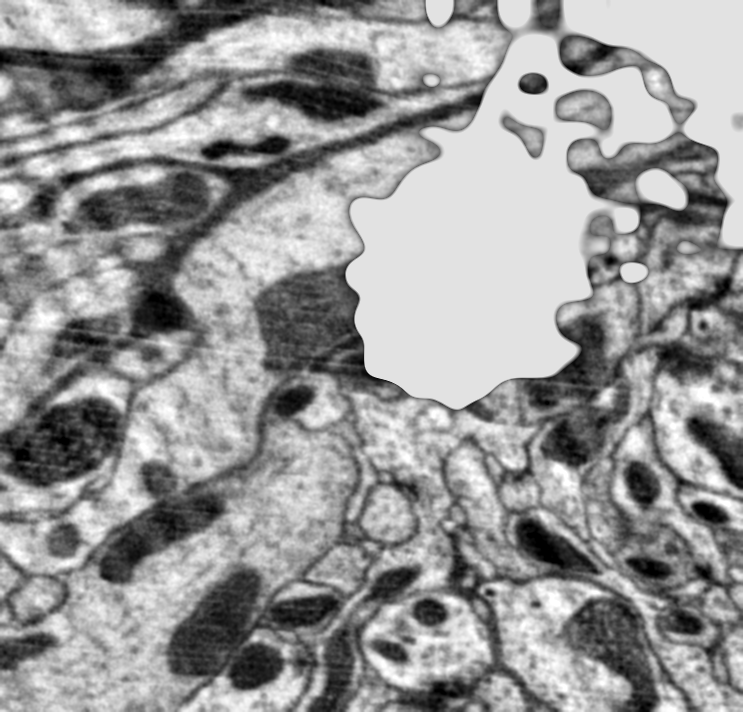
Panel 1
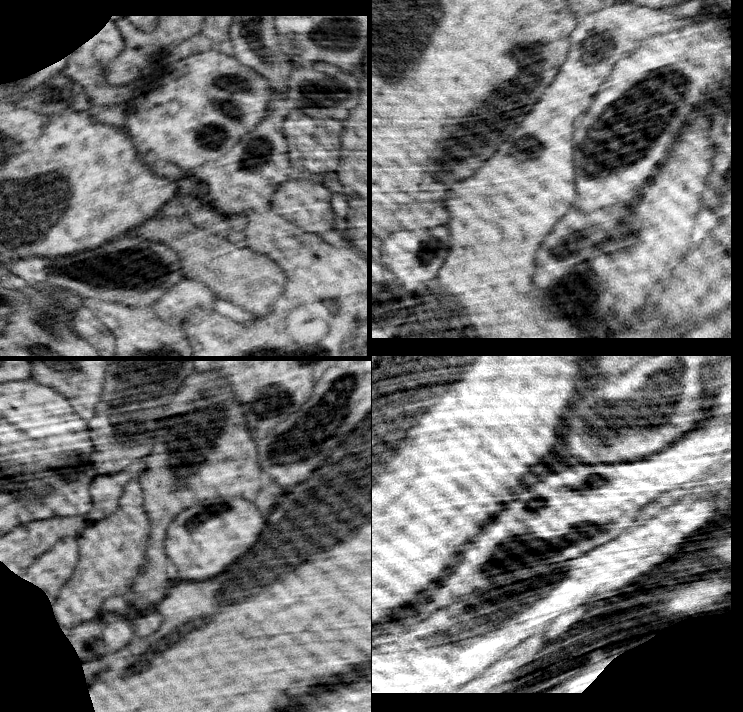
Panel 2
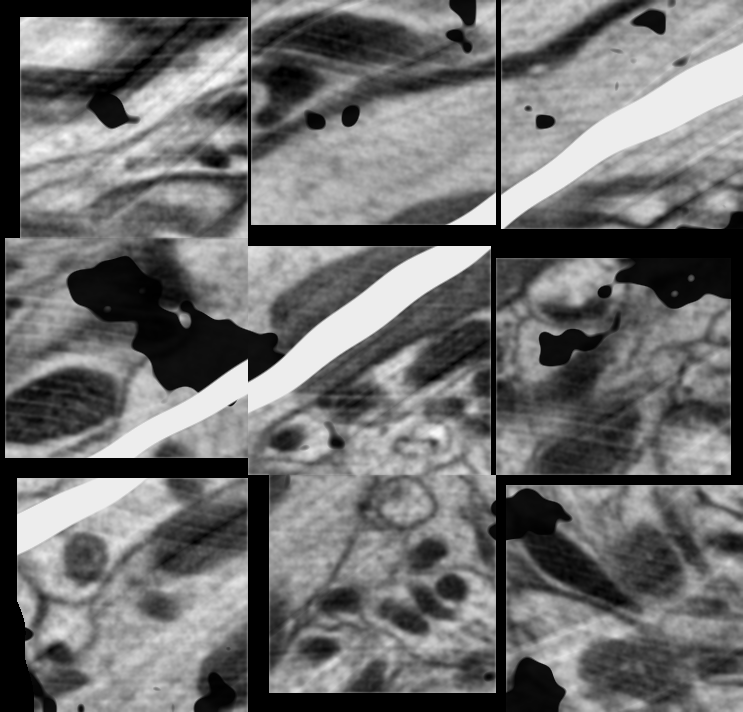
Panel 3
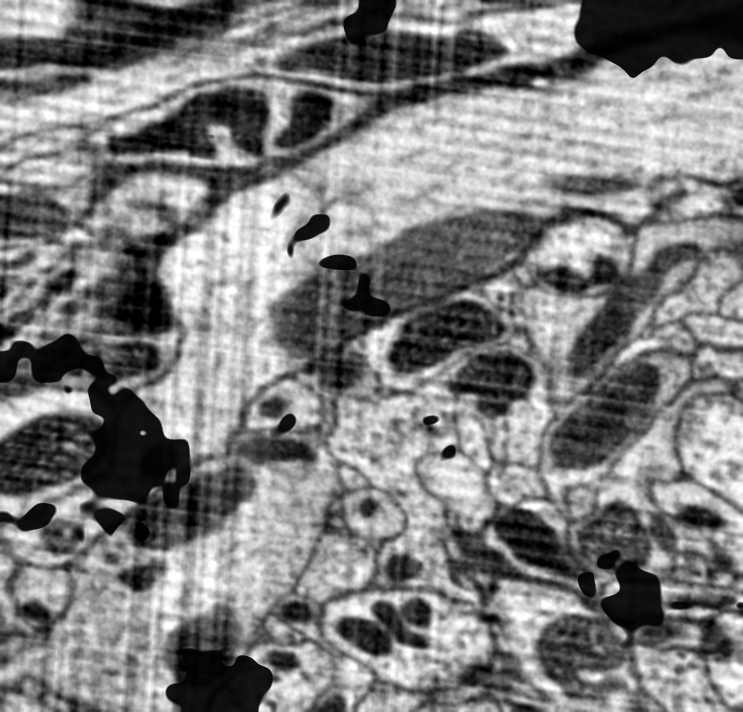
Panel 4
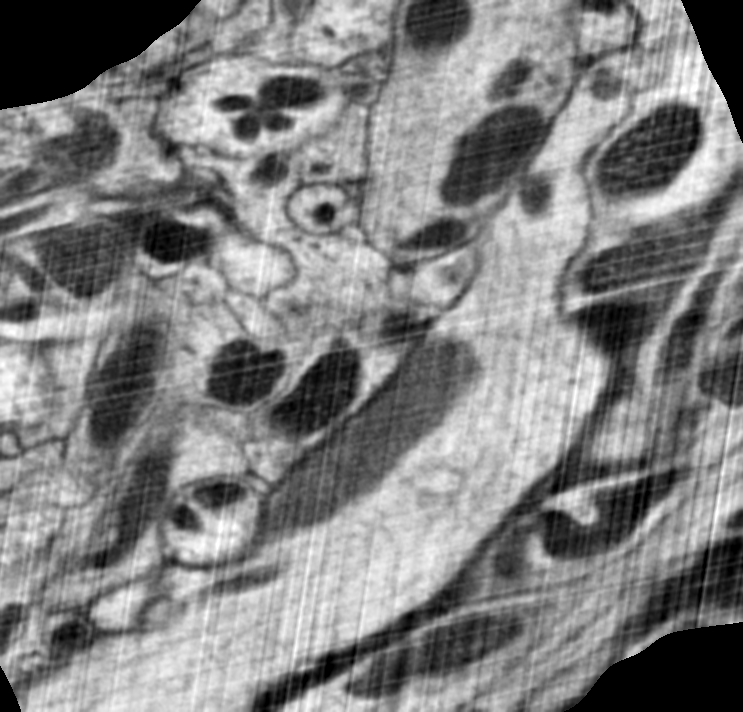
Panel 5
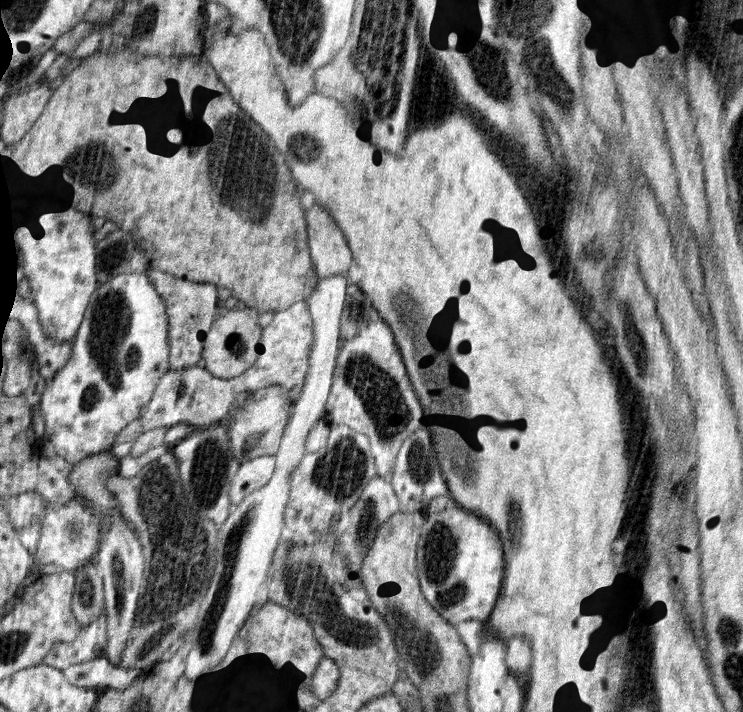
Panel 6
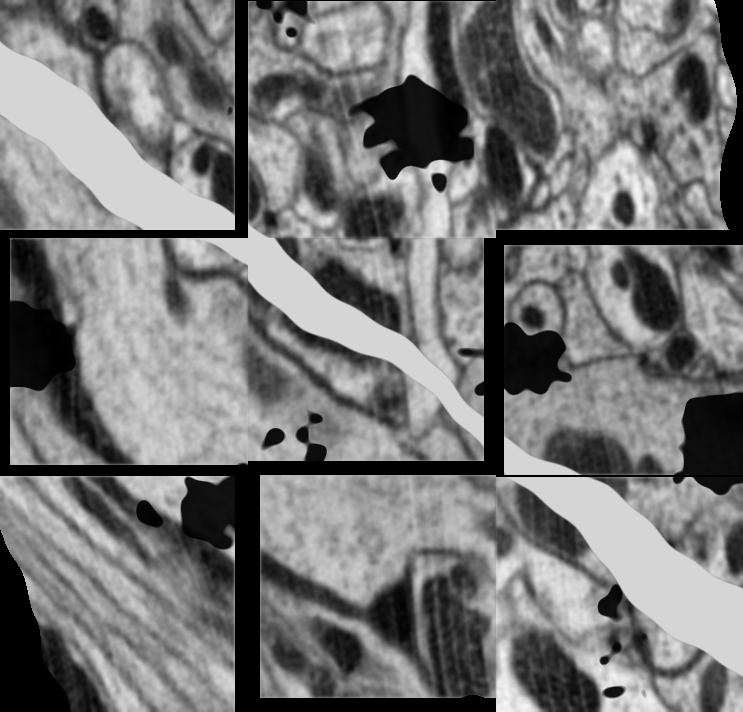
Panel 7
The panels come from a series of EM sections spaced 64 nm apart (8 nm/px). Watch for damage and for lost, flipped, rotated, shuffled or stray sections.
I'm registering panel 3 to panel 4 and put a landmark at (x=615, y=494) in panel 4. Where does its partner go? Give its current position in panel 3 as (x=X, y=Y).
(x=637, y=515)

